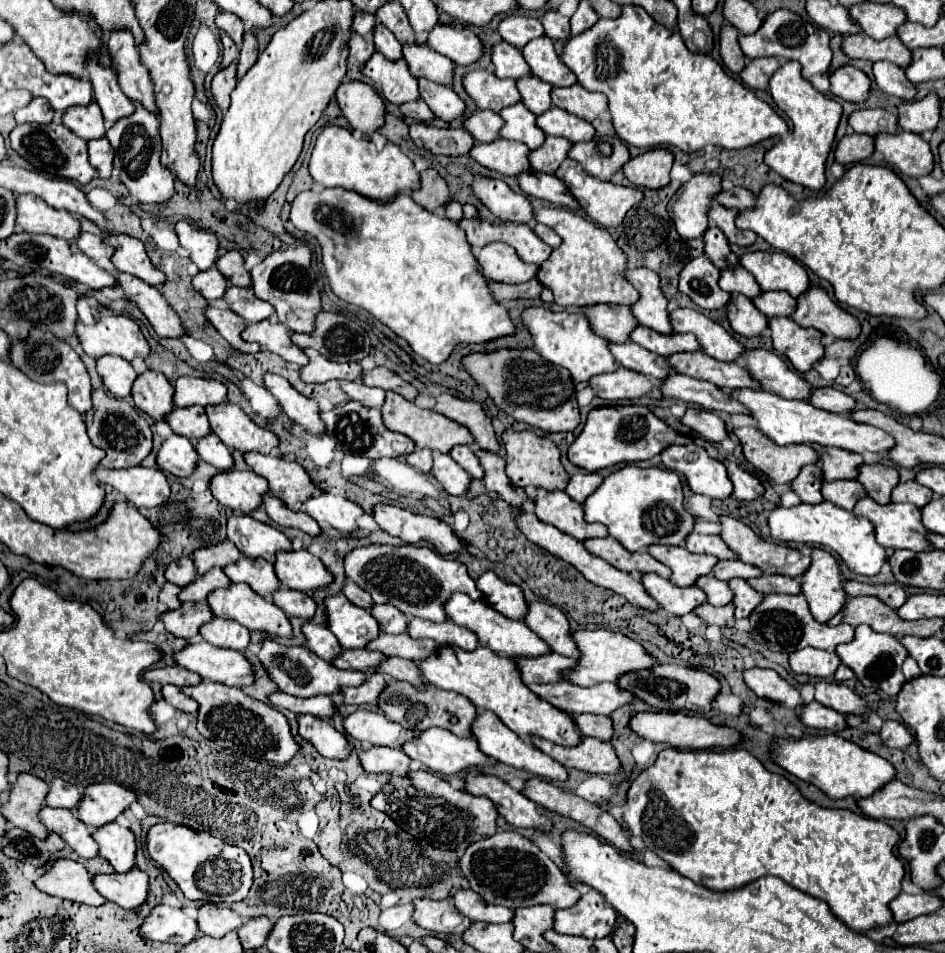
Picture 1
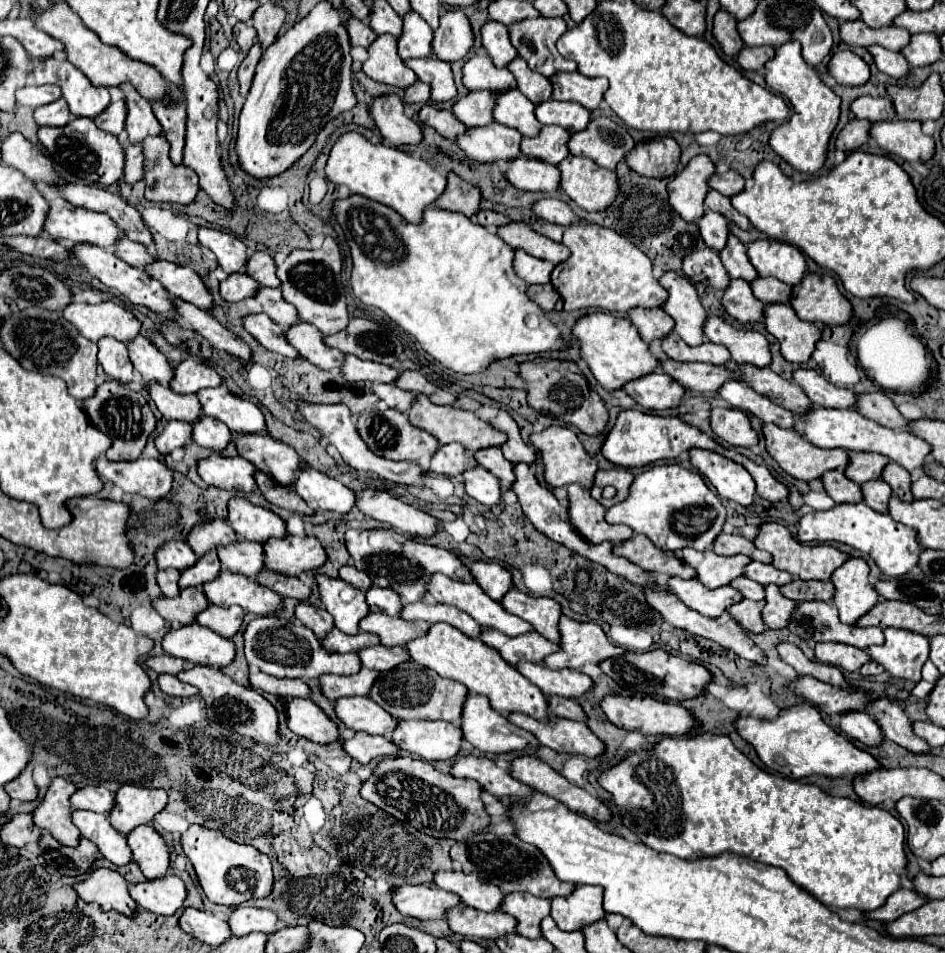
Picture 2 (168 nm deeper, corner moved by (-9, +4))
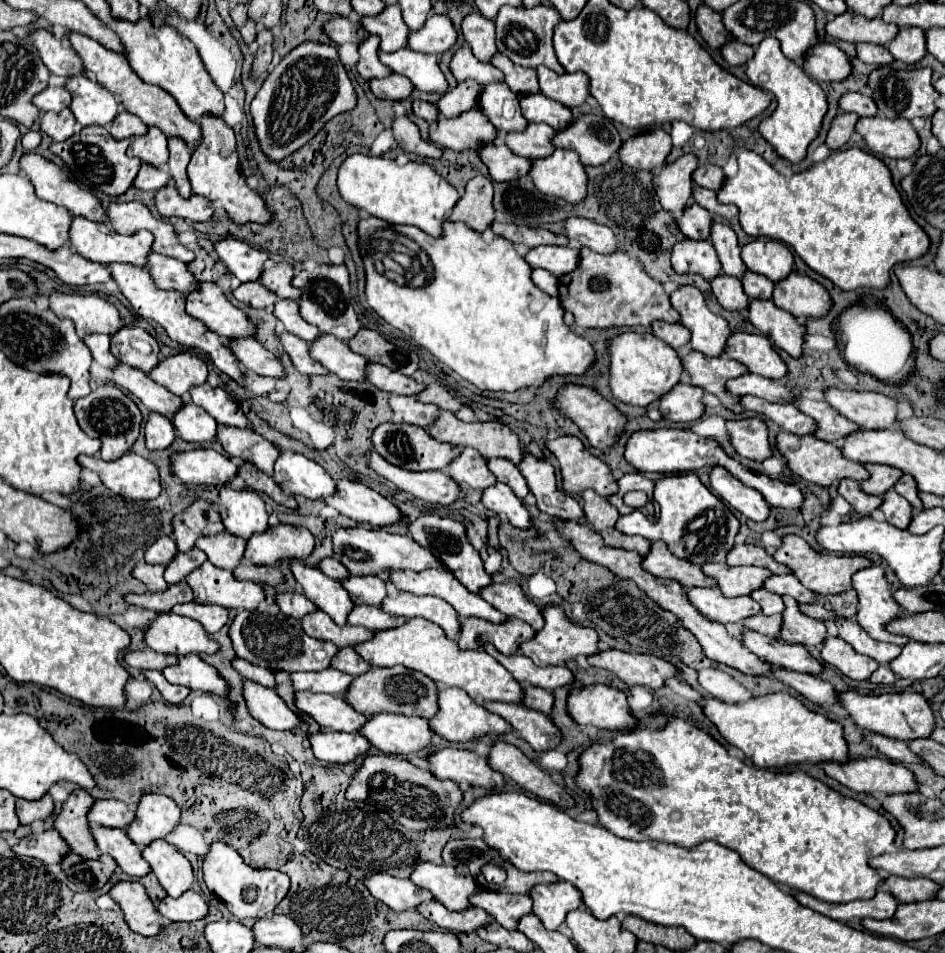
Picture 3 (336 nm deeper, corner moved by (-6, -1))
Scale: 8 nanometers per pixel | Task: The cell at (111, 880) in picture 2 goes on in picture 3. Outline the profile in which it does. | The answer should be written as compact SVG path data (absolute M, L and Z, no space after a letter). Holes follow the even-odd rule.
M116 882L108 894L120 906L124 920L132 932L142 934L142 936L154 936L160 932L162 928L160 914L156 912L154 902L148 898L142 884Z

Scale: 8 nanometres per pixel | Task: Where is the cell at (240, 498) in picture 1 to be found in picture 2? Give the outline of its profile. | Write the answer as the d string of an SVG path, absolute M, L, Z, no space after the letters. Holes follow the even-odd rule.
M211 453L197 463L197 473L207 485L215 485L219 489L251 493L255 487L255 465L243 457L223 457L221 453Z

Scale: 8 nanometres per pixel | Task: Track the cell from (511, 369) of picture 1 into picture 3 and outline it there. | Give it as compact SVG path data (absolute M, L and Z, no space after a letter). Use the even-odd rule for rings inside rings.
M564 384L560 390L558 390L558 394L556 394L556 398L554 398L554 408L562 414L562 416L566 416L566 418L570 418L578 428L580 428L580 432L588 438L588 442L590 442L590 446L594 446L594 448L608 448L608 446L612 446L616 440L618 440L618 436L622 434L622 430L624 430L624 424L626 424L626 416L622 416L618 410L616 410L616 406L614 404L610 404L606 398L602 398L598 392L594 392L592 388L588 388L588 386L578 386L578 384Z

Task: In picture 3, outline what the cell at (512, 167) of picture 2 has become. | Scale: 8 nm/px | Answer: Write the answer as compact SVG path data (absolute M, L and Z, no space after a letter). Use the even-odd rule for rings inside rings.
M506 144L482 146L482 150L478 154L480 154L482 162L488 166L492 180L496 180L496 182L520 180L520 178L526 178L530 172L530 160L520 158L514 152L510 152L510 148L506 148Z

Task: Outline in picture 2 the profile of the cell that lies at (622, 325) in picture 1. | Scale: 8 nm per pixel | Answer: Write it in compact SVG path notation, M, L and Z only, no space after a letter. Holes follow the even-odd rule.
M637 307L637 309L629 311L629 319L633 321L633 325L637 325L641 337L647 339L647 343L651 343L653 339L663 339L665 335L669 335L675 329L673 319L663 309Z

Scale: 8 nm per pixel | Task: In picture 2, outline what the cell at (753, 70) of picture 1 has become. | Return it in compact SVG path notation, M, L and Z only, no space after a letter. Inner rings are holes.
M743 47L737 55L737 63L745 71L761 71L763 65L773 57L773 47Z

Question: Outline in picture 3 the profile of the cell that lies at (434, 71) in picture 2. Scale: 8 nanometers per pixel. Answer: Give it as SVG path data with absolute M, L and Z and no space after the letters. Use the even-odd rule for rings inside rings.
M402 48L394 54L380 52L382 64L390 66L392 72L398 72L414 82L414 86L422 92L446 94L448 82L438 68L436 56L426 56L422 52L414 52L410 48Z

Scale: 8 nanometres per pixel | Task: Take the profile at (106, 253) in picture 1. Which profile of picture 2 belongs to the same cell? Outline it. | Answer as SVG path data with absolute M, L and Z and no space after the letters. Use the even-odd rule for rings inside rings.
M125 237L117 241L115 253L117 253L123 261L127 261L131 267L141 267L141 269L155 261L155 255L151 255L151 253L145 249L145 245L135 243L135 241L131 241L131 239L125 239Z

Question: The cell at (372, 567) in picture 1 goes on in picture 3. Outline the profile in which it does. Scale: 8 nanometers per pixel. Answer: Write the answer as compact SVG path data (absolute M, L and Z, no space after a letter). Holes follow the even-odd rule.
M338 528L332 536L334 542L334 558L338 558L352 576L380 576L390 574L394 570L426 570L426 568L442 568L440 560L428 548L422 548L408 536L392 534L384 528L368 530L368 528Z

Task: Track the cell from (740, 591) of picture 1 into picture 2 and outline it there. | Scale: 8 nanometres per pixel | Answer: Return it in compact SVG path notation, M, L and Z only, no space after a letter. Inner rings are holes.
M777 585L765 587L765 609L763 619L769 629L785 629L791 623L793 611L797 611L797 603L783 597Z

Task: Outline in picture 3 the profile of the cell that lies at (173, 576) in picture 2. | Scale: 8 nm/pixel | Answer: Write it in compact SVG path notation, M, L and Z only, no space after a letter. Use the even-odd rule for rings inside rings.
M140 560L132 570L132 576L144 582L150 592L166 592L168 584L164 580L164 570L166 570L164 566L150 566L144 560Z

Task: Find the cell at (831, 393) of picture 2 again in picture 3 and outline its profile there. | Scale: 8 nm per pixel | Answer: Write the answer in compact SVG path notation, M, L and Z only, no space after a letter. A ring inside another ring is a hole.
M826 388L824 402L828 402L838 414L846 416L862 428L890 428L898 422L896 402L878 392L856 392Z

